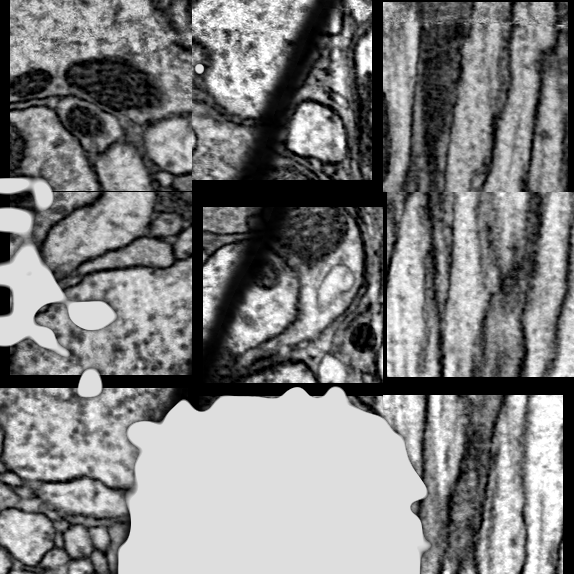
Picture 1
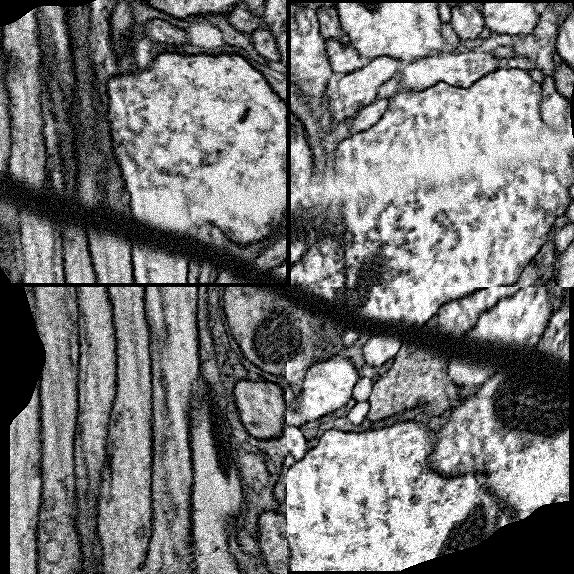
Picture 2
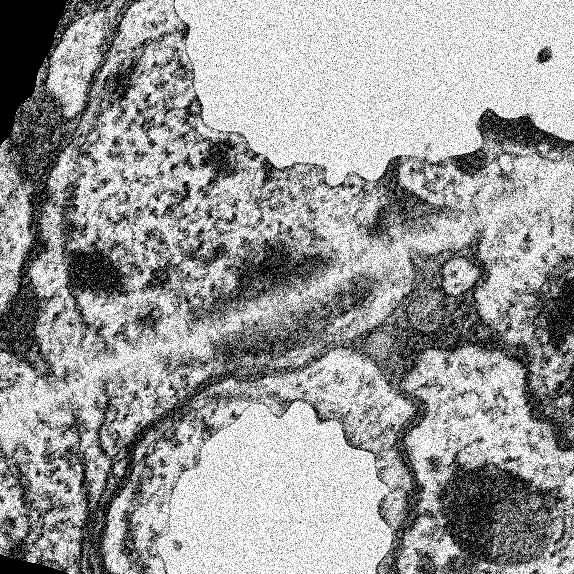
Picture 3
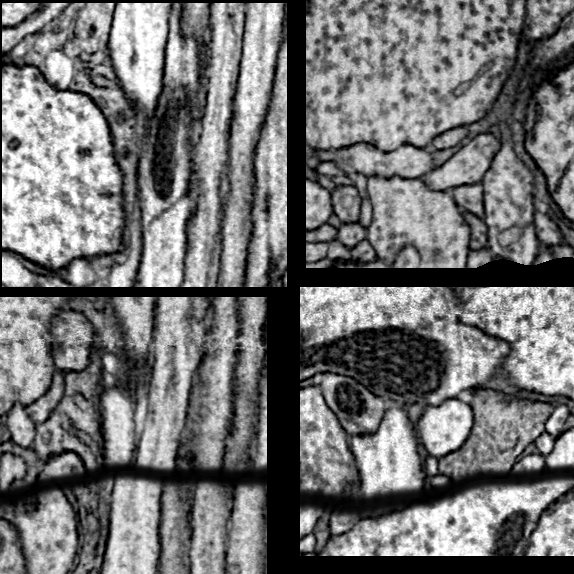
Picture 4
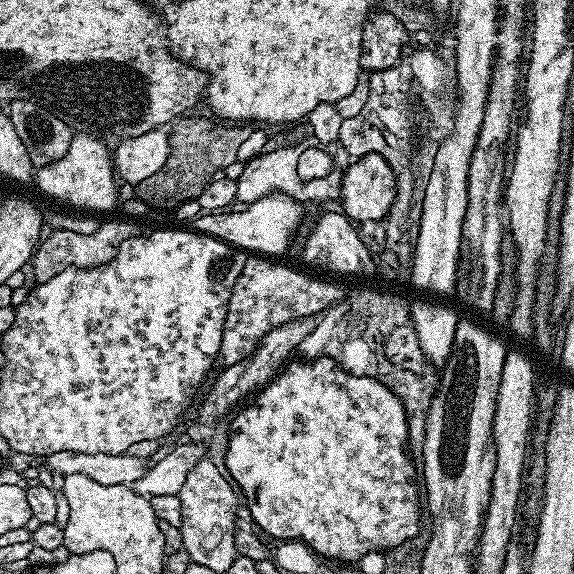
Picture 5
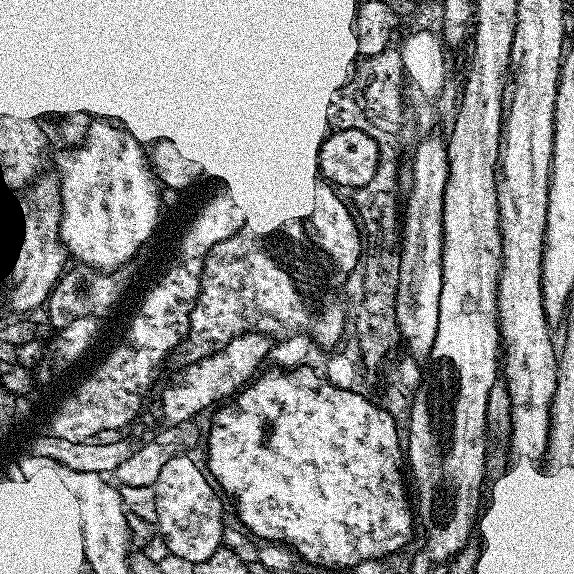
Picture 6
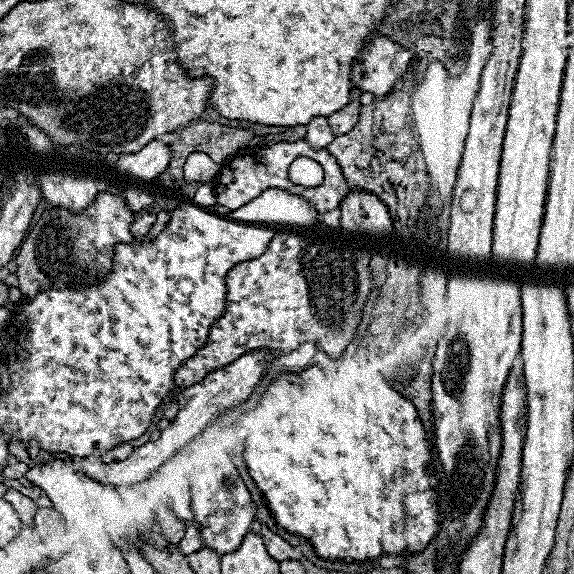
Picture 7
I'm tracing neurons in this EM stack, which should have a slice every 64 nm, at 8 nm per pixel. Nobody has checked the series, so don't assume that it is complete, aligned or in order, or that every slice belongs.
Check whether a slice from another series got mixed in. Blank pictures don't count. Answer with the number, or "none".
3

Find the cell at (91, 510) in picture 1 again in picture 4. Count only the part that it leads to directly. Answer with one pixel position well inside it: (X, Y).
(407, 162)

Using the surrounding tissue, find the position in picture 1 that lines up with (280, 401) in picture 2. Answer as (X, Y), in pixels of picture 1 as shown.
(295, 141)

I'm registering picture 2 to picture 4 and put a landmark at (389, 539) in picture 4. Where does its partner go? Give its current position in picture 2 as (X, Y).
(479, 262)

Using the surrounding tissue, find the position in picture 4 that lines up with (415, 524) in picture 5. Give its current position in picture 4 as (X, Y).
(126, 239)

